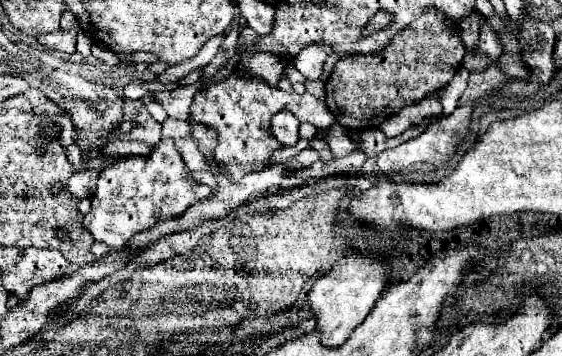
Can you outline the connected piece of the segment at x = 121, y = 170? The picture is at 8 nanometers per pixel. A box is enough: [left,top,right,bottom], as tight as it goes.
[84,138,212,248]

